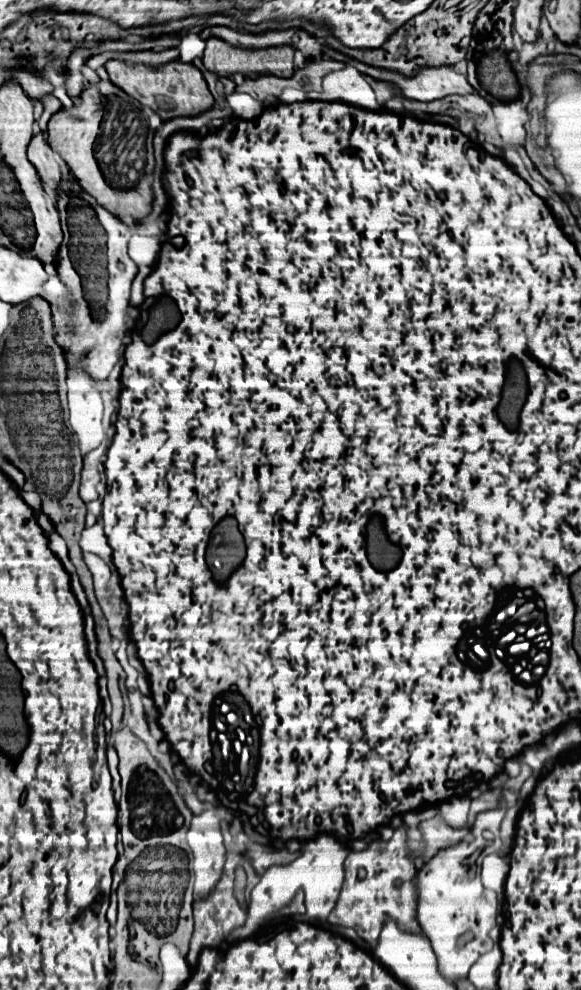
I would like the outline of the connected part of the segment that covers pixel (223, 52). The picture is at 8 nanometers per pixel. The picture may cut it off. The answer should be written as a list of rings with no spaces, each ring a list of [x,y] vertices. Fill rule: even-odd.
[[[219,38],[207,40],[203,64],[209,72],[227,78],[231,78],[235,72],[239,72],[245,78],[257,78],[265,74],[291,78],[295,72],[291,46],[267,50],[241,50],[229,46]]]

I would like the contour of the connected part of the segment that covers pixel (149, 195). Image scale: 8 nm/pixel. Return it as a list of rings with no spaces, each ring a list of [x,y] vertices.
[[[109,80],[87,84],[71,110],[59,110],[49,120],[47,140],[65,160],[83,192],[125,222],[143,222],[153,206],[153,132],[141,106]]]

